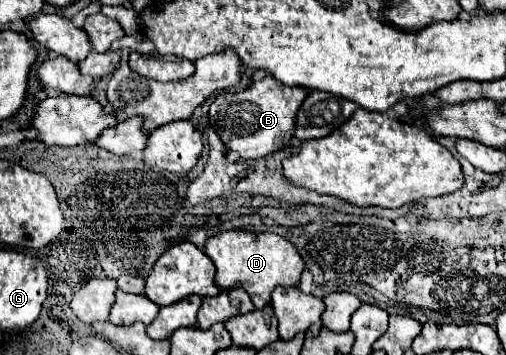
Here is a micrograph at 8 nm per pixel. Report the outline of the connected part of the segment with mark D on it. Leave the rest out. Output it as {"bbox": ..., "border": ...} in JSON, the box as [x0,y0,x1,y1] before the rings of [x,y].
{"bbox":[205,231,305,309],"border":[[[221,231],[219,235],[207,239],[205,253],[217,267],[217,287],[223,291],[243,287],[249,293],[253,305],[259,309],[271,303],[271,293],[277,285],[297,287],[301,273],[305,271],[305,261],[297,253],[297,249],[285,237],[279,237],[275,233]]]}

